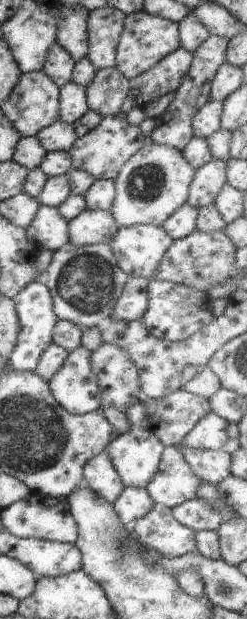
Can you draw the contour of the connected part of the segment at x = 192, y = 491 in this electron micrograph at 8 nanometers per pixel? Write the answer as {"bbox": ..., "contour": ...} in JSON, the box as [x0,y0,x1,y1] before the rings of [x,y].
{"bbox":[146,446,201,509],"contour":[[[168,446],[146,489],[154,504],[173,509],[185,501],[196,499],[201,485],[201,479],[196,477],[177,447]]]}

